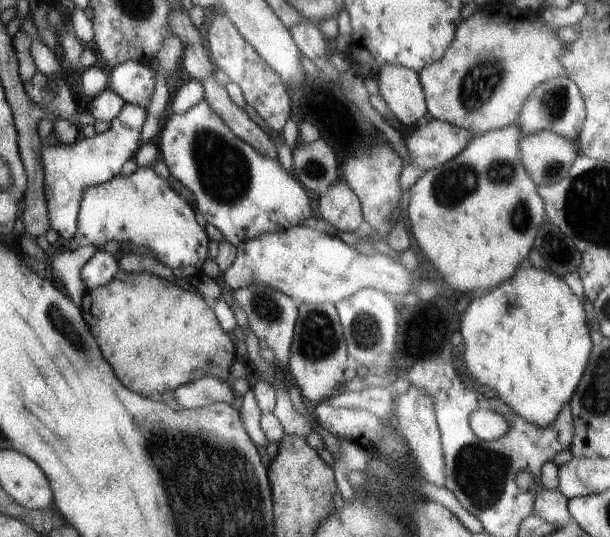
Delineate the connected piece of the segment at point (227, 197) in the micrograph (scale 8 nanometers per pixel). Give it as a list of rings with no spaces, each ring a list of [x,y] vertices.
[[[206,98],[183,114],[173,114],[159,132],[158,142],[172,176],[194,195],[195,206],[207,222],[216,226],[225,239],[238,248],[259,235],[303,225],[313,218],[313,200],[293,171],[285,170],[279,159],[263,154],[240,137]]]

